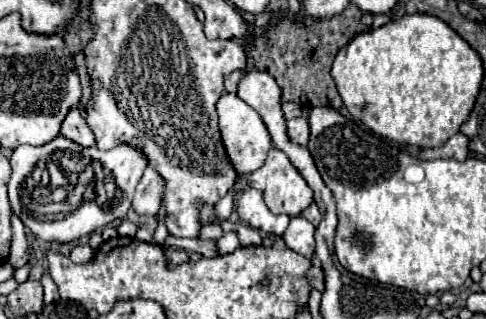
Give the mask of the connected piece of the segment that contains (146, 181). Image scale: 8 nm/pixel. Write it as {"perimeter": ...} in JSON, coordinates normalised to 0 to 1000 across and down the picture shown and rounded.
{"perimeter":[[[300,527],[292,564],[280,583],[280,608],[272,627],[272,652],[288,677],[321,677],[329,658],[329,608],[337,602],[337,571],[329,571],[329,552],[321,533]]]}

